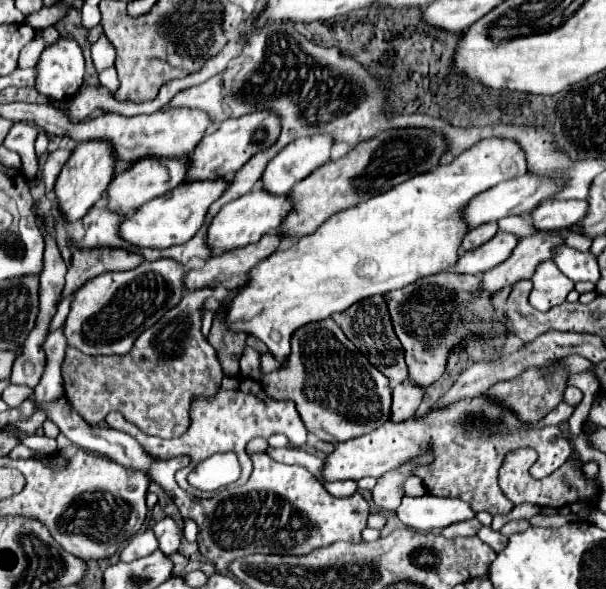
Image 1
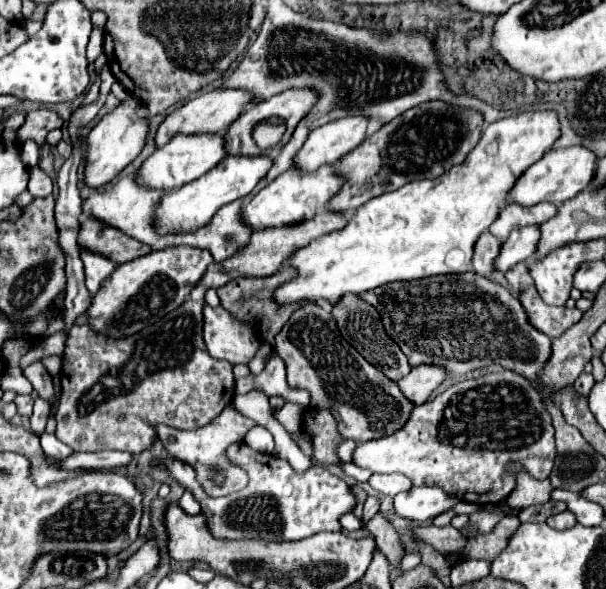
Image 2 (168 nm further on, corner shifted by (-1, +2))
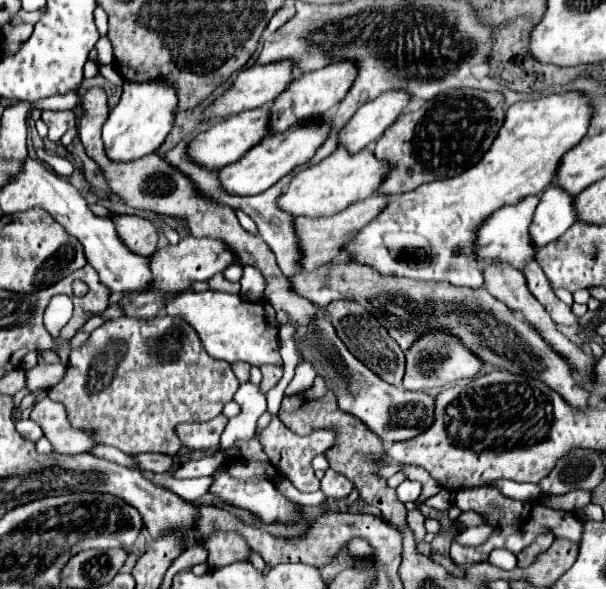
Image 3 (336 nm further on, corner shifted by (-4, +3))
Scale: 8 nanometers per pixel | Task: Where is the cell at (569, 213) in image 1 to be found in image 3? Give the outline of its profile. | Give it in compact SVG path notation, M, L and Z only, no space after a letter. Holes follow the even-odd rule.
M523 197L519 203L497 209L479 225L477 237L473 241L473 253L481 267L487 267L493 263L507 263L507 265L523 271L523 267L535 259L537 247L529 237L529 225L533 221L537 203L539 203L539 197Z

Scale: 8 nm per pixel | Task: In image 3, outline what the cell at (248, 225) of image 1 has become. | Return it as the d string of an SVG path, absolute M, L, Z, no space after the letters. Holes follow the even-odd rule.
M337 147L337 151L333 151L321 163L307 167L293 177L287 191L279 199L279 207L283 211L289 211L291 215L307 215L307 217L323 217L343 211L349 205L375 195L379 185L389 175L389 169L391 169L389 161L377 159L371 149L349 153L345 147Z

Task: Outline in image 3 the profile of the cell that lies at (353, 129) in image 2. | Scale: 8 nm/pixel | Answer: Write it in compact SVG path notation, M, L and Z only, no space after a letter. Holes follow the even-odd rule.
M405 89L381 93L377 99L369 101L355 113L355 117L339 131L341 145L351 151L361 151L373 147L387 127L391 127L397 117L409 107L411 95Z

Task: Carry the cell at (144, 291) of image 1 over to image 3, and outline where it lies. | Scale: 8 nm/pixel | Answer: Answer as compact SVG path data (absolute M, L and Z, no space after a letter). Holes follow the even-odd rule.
M187 237L187 239L179 241L177 245L167 245L165 249L159 249L151 257L151 271L153 271L151 289L147 293L139 293L139 295L127 293L121 299L123 311L125 311L125 315L137 317L137 319L157 317L163 313L163 305L169 295L189 289L189 285L193 281L209 281L213 275L225 271L233 261L235 261L235 253L229 247L225 247L225 243L221 243L217 239Z

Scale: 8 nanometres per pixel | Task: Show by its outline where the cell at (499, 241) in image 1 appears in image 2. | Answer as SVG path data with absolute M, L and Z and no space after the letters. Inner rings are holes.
M526 226L514 230L506 242L500 246L500 254L494 260L494 268L498 272L506 272L518 262L526 262L532 256L532 250L536 248L536 242L540 238L538 226Z

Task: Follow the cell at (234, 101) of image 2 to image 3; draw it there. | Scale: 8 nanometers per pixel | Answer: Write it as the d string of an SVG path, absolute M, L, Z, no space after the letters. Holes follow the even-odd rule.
M279 59L267 65L253 65L245 71L239 73L239 77L235 79L233 87L221 95L207 111L205 111L205 119L215 119L215 117L229 117L247 109L257 109L263 105L273 105L273 101L287 89L287 85L295 79L295 61L293 59Z

